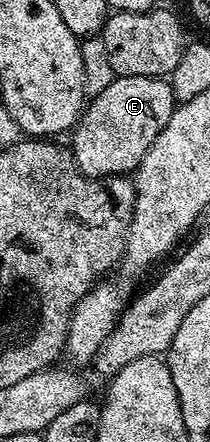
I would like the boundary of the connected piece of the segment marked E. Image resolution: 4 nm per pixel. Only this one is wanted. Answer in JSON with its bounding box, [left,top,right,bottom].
[70,75,178,179]

